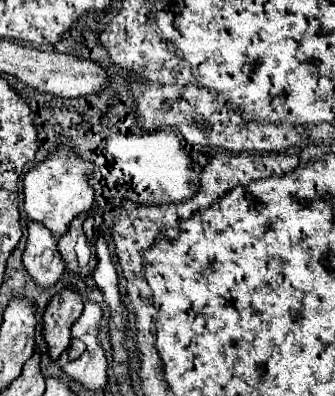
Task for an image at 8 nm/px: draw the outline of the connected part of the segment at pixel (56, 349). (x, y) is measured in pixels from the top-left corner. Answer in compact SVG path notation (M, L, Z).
M64 288L60 294L56 294L46 312L44 312L44 326L42 326L42 336L48 344L48 356L52 362L58 360L62 352L68 352L70 358L78 358L84 352L84 346L72 344L70 328L76 318L80 318L82 312L82 298L78 292Z

